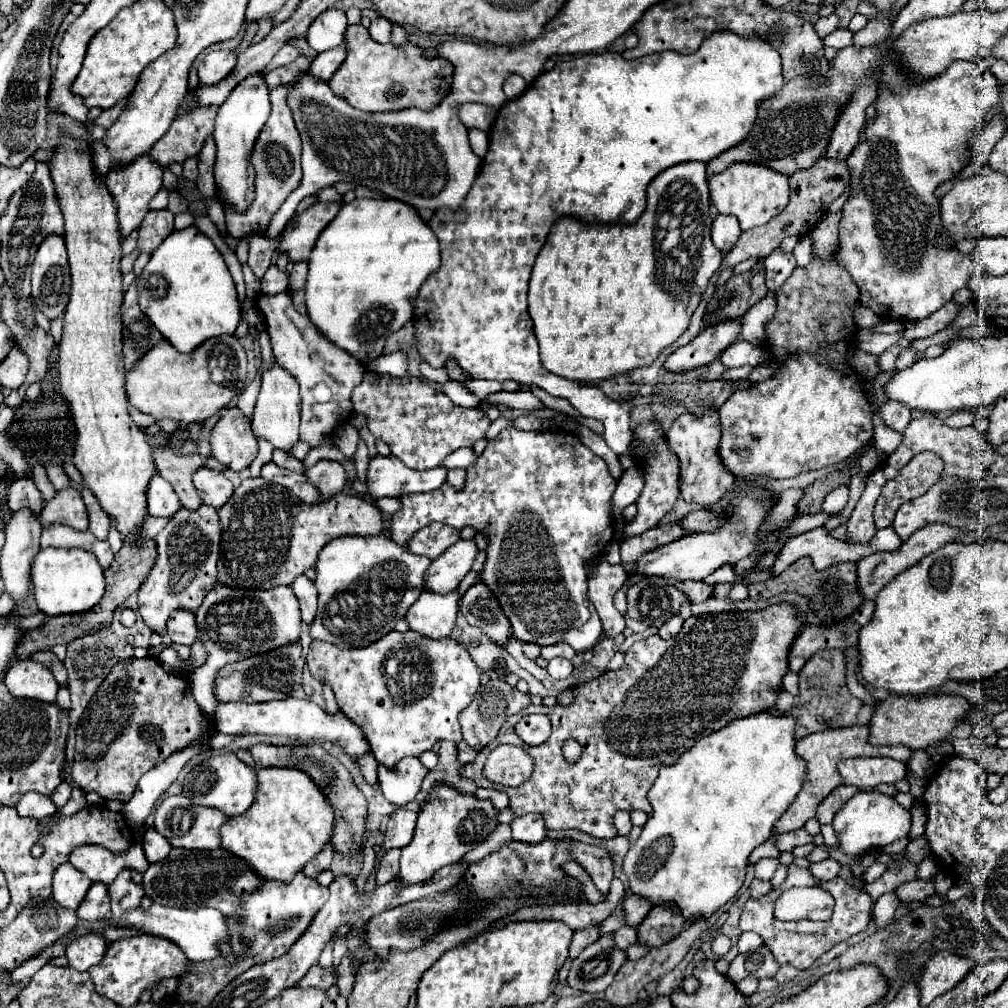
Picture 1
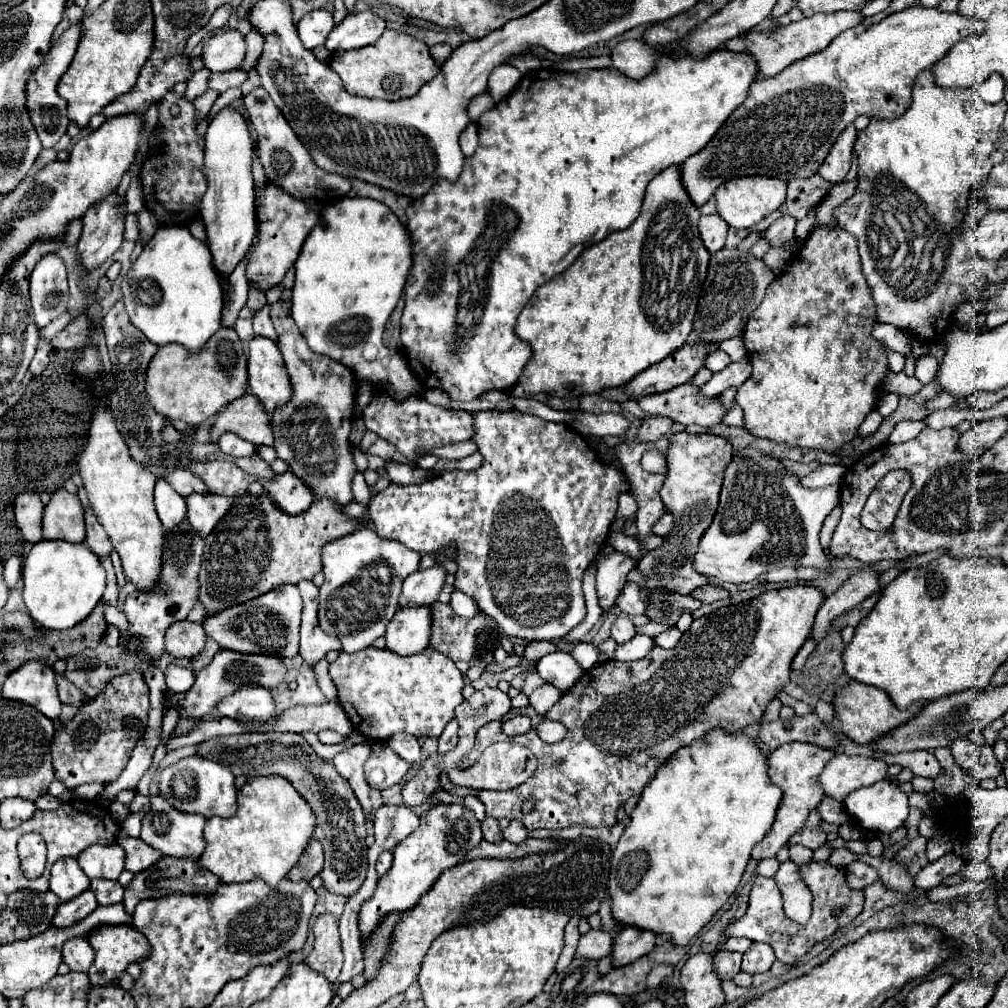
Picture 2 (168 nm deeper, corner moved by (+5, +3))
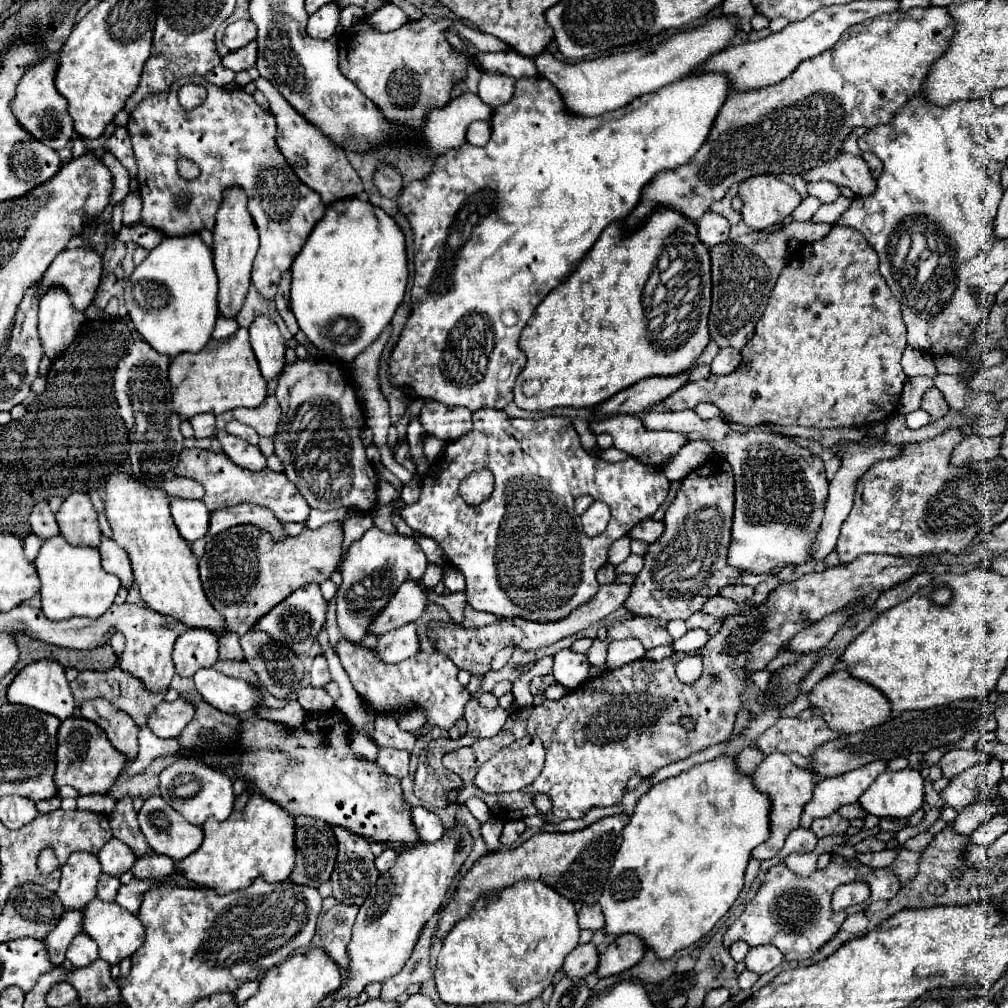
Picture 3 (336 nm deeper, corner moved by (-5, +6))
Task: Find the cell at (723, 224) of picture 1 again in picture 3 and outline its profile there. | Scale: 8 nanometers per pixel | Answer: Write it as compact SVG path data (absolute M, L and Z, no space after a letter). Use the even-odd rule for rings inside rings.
M708 212L698 220L698 236L708 248L724 242L728 234L730 234L730 222L718 212Z

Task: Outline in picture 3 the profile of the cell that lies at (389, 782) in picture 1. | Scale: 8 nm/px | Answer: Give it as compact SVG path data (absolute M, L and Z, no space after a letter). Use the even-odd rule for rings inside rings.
M380 748L376 764L390 776L404 778L408 774L408 762L410 762L410 752L396 750L396 748Z

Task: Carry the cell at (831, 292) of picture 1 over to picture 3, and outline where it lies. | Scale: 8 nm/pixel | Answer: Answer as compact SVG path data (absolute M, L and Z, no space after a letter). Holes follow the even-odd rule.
M832 226L832 230L818 242L812 244L804 244L798 254L794 254L790 258L790 264L782 270L774 290L772 290L772 298L768 300L768 306L764 310L764 314L760 316L754 336L748 340L748 344L742 348L742 364L728 376L716 376L712 374L712 378L704 378L698 382L688 382L686 386L682 386L678 392L670 394L666 400L662 400L664 408L668 410L690 410L694 406L698 406L700 402L710 402L720 408L722 414L728 414L728 418L736 424L744 424L744 426L754 426L754 424L762 424L762 422L774 422L780 426L804 426L804 428L844 428L844 426L866 426L875 422L885 421L891 417L898 408L898 400L904 388L904 382L908 380L906 374L902 372L900 366L900 358L902 352L906 348L906 330L904 330L904 322L902 322L902 314L900 314L900 302L892 296L892 292L888 290L884 278L878 272L878 254L876 250L872 250L872 246L868 244L868 240L864 238L864 234L860 234L854 228L848 226Z

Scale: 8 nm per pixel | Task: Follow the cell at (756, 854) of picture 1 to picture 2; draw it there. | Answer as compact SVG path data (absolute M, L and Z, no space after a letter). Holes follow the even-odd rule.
M786 743L768 755L768 777L770 777L770 783L774 783L782 789L782 801L778 805L778 813L776 813L776 819L772 823L770 833L766 835L766 839L762 839L752 849L752 859L762 861L768 857L776 857L778 849L782 845L786 845L788 839L794 833L798 833L798 829L802 829L808 813L824 799L822 787L818 785L818 777L824 769L826 761L832 757L834 757L834 751L820 749L810 743Z

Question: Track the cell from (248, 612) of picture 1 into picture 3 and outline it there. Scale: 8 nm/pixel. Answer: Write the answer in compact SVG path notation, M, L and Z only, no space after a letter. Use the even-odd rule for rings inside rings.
M308 584L308 586L298 588L296 592L292 592L284 602L280 602L268 614L264 614L264 618L260 618L252 626L252 630L266 632L272 640L288 646L296 654L302 654L302 652L308 652L310 646L316 642L316 636L320 632L320 626L324 624L326 610L328 610L328 604L324 602L324 598L320 594L318 584Z

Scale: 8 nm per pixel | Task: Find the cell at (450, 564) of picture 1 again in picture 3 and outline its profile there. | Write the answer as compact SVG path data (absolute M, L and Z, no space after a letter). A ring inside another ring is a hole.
M418 580L404 582L400 590L394 594L392 602L380 612L380 618L372 624L372 634L384 634L392 628L404 626L408 622L418 620L428 606L428 588Z

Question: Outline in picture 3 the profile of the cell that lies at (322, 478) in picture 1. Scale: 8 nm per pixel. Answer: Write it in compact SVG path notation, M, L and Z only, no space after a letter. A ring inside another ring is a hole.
M184 448L180 452L176 474L196 478L204 486L206 496L202 500L206 502L208 510L214 510L220 506L232 506L240 502L256 502L256 504L270 508L276 514L276 518L282 522L306 522L310 516L308 502L292 486L292 482L286 478L284 472L272 472L268 468L264 472L252 472L234 464L224 452L218 454L212 450Z

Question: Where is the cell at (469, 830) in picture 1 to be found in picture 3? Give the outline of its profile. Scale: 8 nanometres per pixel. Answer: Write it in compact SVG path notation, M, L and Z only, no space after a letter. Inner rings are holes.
M456 822L438 842L416 844L400 852L396 864L388 870L388 874L380 874L376 886L372 886L372 892L360 906L352 940L348 944L352 962L346 972L350 972L352 978L344 982L340 992L332 994L332 998L356 998L366 984L384 982L402 970L424 922L442 908L446 892L470 856L472 846L474 838L468 826Z

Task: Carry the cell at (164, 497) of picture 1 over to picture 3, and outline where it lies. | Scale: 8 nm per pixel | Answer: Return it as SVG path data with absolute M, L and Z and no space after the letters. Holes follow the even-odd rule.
M174 496L170 500L170 510L176 528L186 542L194 542L206 534L210 510L202 500L186 500Z

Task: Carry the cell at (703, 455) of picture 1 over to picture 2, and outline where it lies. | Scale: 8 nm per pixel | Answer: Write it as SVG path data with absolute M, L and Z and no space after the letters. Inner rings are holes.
M676 433L668 445L668 475L664 487L660 491L662 503L668 513L674 515L674 529L664 535L664 543L646 553L638 565L654 565L654 575L648 573L644 587L636 583L626 583L622 589L616 605L626 615L644 615L646 605L650 601L652 591L664 589L668 593L682 593L690 595L694 589L708 585L708 577L696 573L692 567L690 557L694 557L694 549L698 549L698 541L702 533L710 527L714 519L718 497L722 489L722 477L728 461L732 459L732 443L718 435L690 435L690 433Z

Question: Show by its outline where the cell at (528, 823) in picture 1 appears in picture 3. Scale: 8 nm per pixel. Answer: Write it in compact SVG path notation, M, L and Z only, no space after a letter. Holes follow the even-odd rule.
M510 820L504 824L504 832L502 832L502 844L514 844L518 840L518 836L524 832L524 822L522 820Z

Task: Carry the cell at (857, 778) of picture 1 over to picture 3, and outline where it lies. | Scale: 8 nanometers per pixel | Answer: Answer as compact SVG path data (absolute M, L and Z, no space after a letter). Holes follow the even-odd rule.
M870 762L868 766L860 766L860 770L850 770L848 774L822 778L814 788L814 798L808 802L802 814L802 828L810 828L812 818L828 816L836 812L844 804L854 804L864 790L876 780L878 774L886 772L886 762Z

